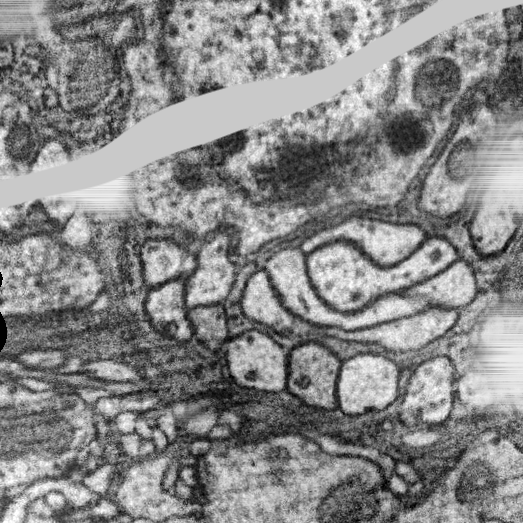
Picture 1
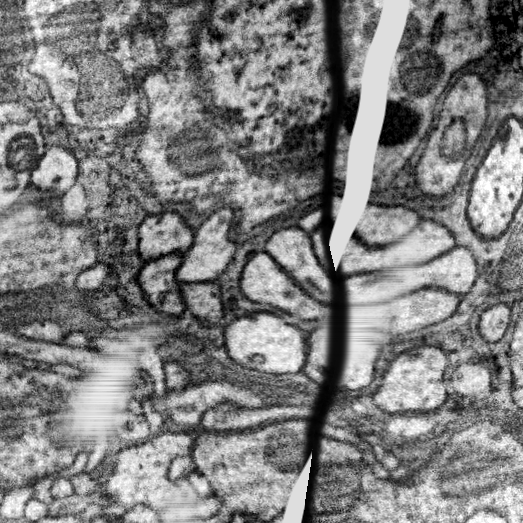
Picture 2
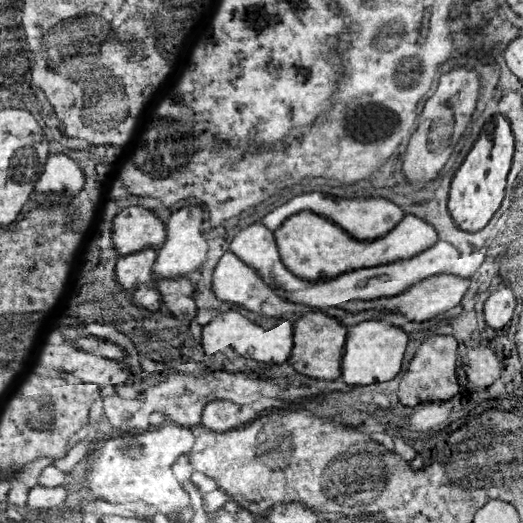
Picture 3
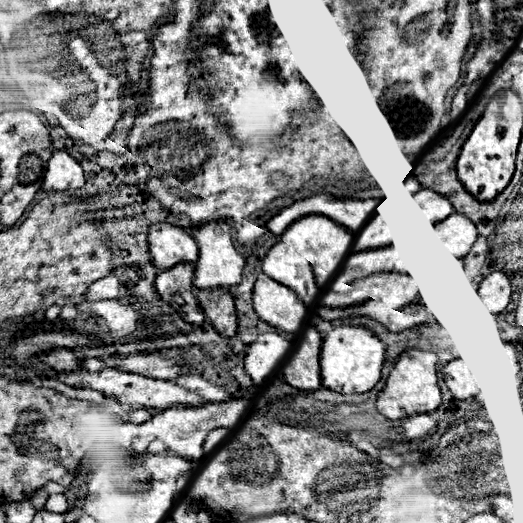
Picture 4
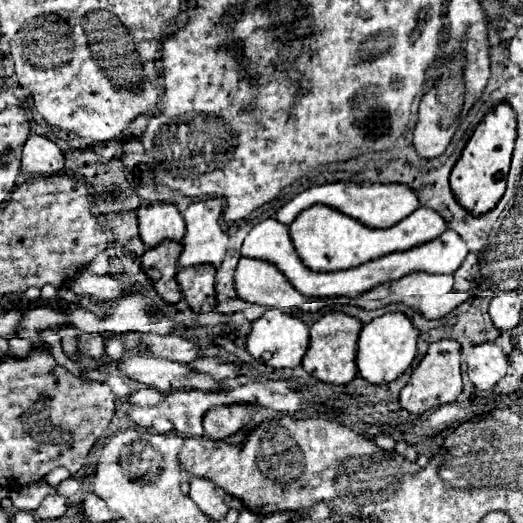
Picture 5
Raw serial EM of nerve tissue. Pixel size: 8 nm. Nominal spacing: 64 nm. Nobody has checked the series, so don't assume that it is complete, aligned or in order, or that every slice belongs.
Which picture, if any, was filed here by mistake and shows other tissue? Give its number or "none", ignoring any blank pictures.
none

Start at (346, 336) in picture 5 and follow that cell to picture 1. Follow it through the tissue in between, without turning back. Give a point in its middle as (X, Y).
(314, 372)

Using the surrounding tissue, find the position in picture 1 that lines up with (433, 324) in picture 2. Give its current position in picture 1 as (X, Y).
(442, 331)

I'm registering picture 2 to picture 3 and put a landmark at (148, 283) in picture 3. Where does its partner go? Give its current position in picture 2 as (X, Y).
(175, 282)

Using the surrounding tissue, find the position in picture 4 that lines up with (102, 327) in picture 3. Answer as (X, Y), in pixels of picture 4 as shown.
(139, 348)

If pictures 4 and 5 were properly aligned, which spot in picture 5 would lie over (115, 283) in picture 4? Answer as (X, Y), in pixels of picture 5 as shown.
(102, 265)

